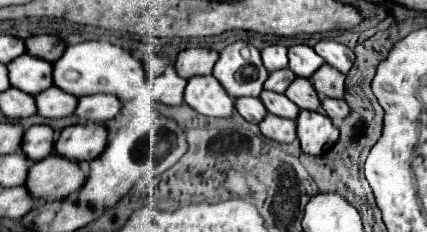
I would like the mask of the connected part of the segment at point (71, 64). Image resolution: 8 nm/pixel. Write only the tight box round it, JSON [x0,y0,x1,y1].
[52,40,146,102]

